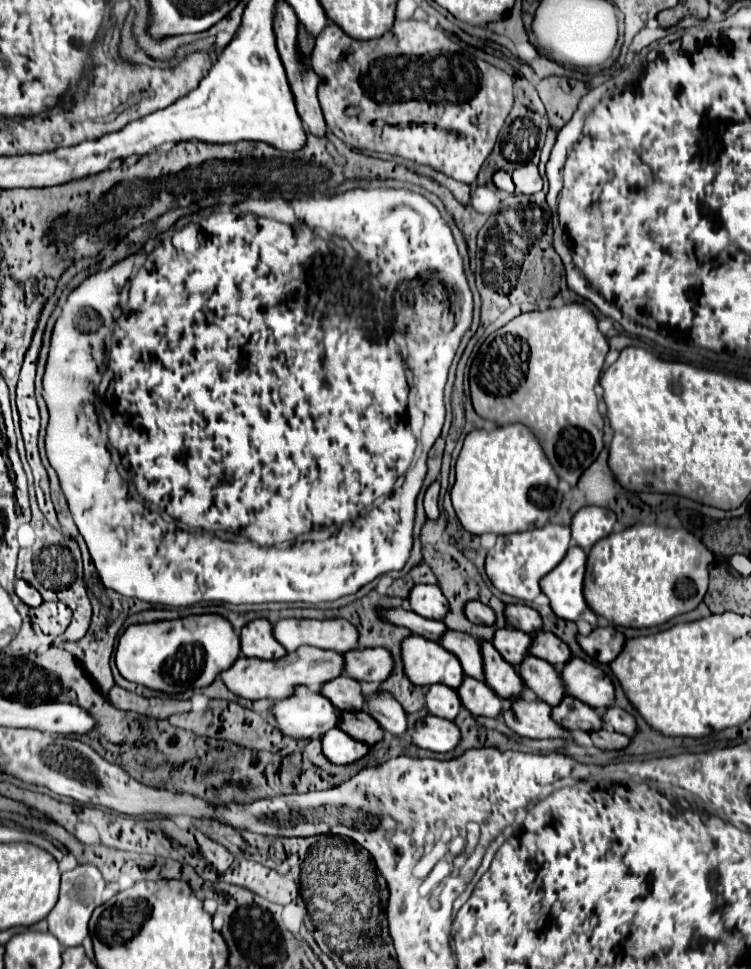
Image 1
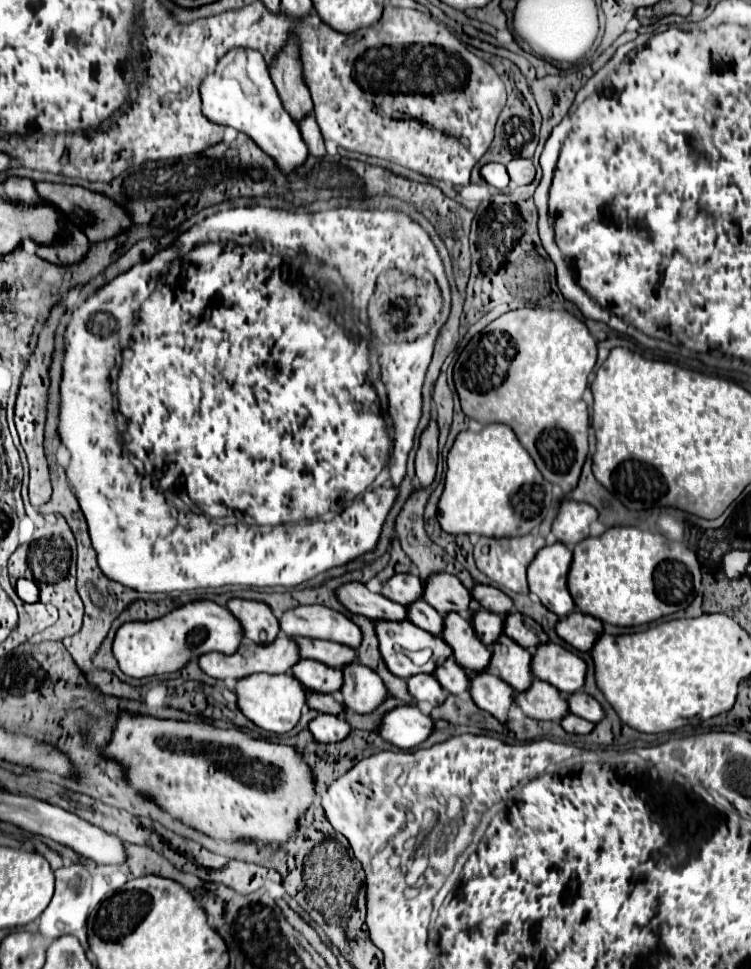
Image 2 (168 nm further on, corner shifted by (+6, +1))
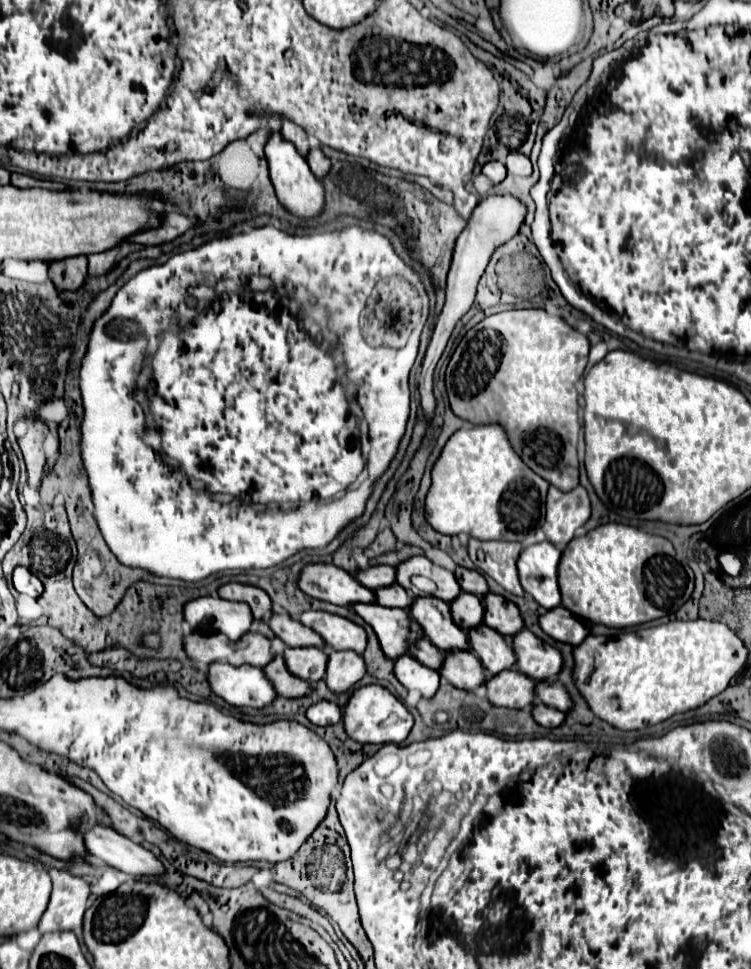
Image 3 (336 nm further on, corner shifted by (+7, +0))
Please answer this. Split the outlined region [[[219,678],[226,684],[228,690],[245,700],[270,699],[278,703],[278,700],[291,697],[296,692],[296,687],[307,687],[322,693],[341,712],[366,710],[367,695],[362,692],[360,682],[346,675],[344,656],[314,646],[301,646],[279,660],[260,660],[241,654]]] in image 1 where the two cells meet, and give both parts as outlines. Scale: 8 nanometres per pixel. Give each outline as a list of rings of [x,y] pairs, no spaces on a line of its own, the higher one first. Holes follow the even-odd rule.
[[[301,646],[279,660],[260,660],[241,654],[228,670],[220,674],[219,678],[226,684],[228,690],[242,699],[270,699],[278,703],[278,700],[291,697],[296,692],[296,687],[307,687],[321,693],[323,684],[345,674],[345,659],[342,654],[314,646]]]
[[[346,674],[323,684],[321,693],[341,712],[365,711],[367,695],[364,695],[360,682]]]

